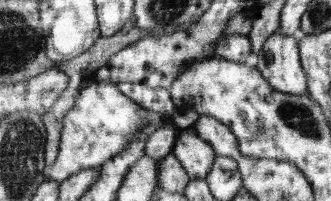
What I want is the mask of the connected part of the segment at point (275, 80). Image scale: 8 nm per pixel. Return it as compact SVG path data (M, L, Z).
M274 31L257 54L260 69L274 89L293 95L309 96L308 77L301 64L300 39Z

